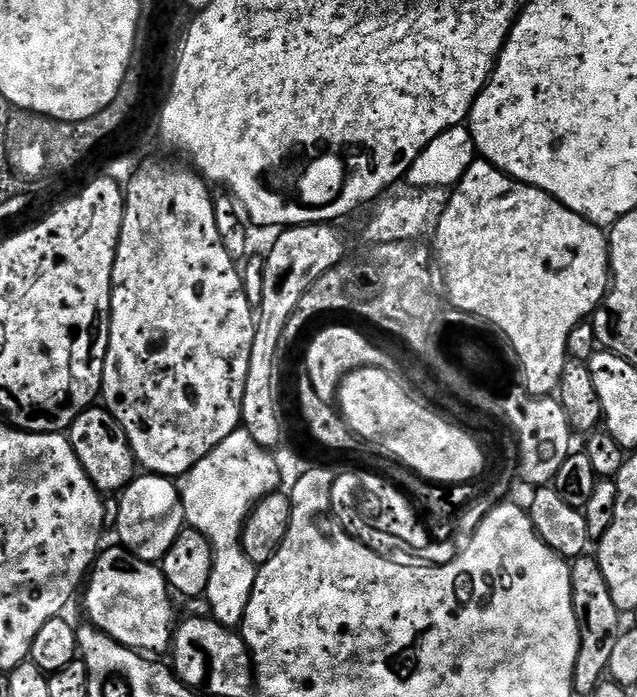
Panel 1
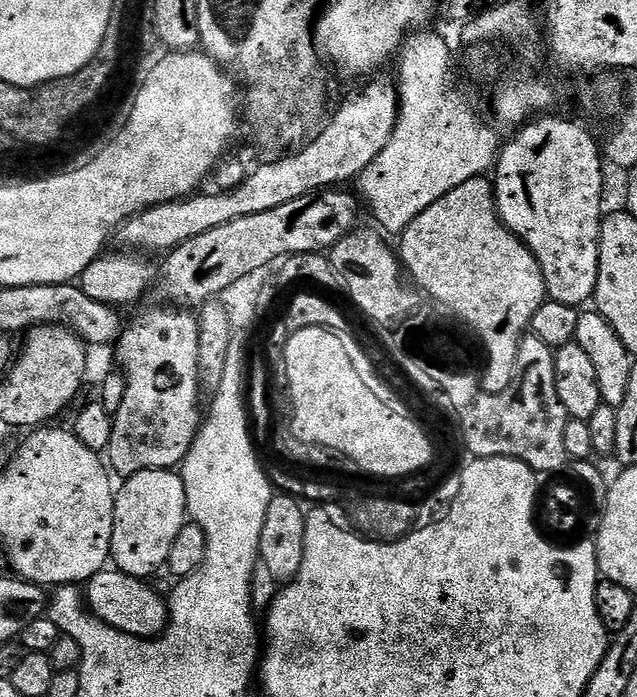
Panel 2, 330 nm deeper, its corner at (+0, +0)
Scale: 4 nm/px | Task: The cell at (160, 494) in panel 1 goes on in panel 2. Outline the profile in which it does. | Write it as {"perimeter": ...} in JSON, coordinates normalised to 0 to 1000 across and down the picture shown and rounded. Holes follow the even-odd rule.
{"perimeter":[[[250,671],[203,683],[190,694],[179,726],[174,808],[201,826],[243,828],[262,811],[273,772],[297,745],[289,684],[281,676]]]}

